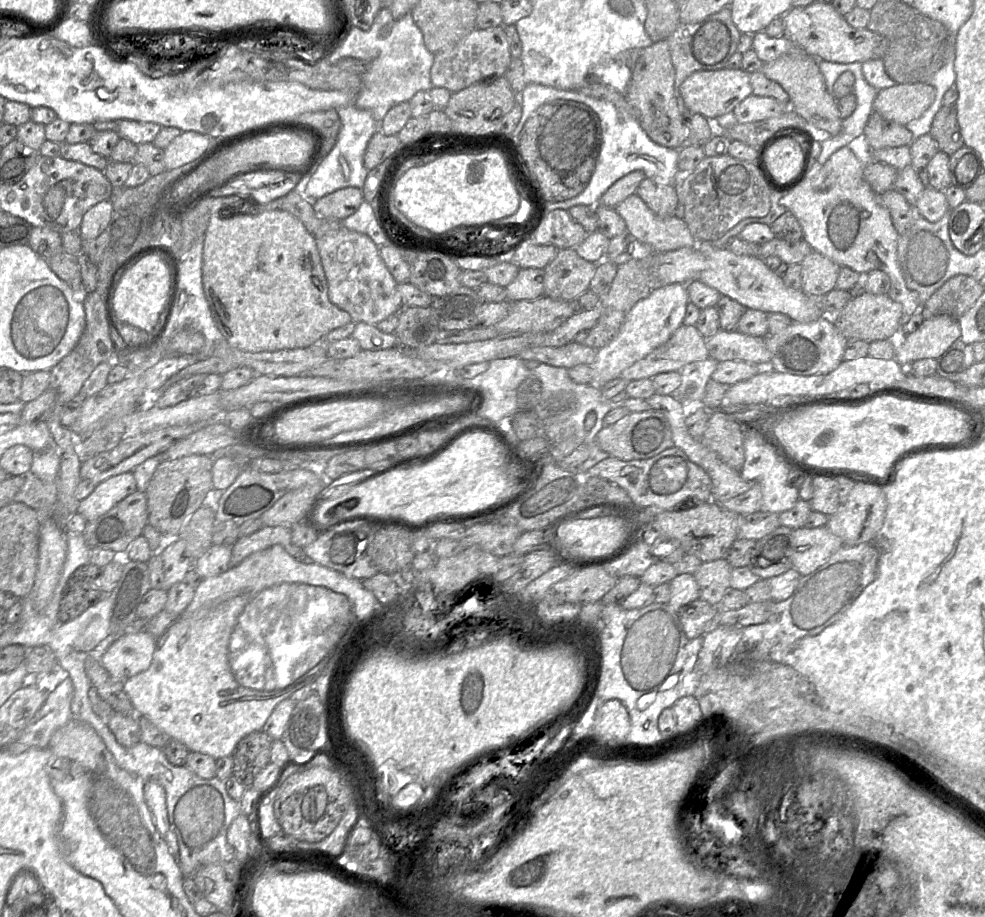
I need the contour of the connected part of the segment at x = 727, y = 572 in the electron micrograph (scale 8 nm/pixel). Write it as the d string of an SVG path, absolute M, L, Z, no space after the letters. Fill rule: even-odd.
M725 558L703 562L694 573L700 588L700 599L720 606L726 590L730 587L732 569Z

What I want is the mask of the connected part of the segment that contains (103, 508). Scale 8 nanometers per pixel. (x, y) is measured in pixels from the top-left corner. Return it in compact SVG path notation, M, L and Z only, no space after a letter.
M132 472L121 473L100 482L80 501L77 513L91 521L108 512L114 505L137 490Z

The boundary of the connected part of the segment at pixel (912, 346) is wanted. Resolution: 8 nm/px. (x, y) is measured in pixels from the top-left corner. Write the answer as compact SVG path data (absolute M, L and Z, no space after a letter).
M938 314L926 318L912 333L905 334L902 327L895 339L898 363L908 368L913 362L923 358L938 358L957 339L961 329L958 318L948 314Z

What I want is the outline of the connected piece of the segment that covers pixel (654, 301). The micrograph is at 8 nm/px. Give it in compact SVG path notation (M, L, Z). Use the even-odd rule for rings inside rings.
M680 283L663 285L648 297L638 301L626 315L617 336L609 344L597 350L596 358L590 365L593 369L590 385L601 388L607 382L619 378L623 370L667 342L683 325L688 303L686 284Z

